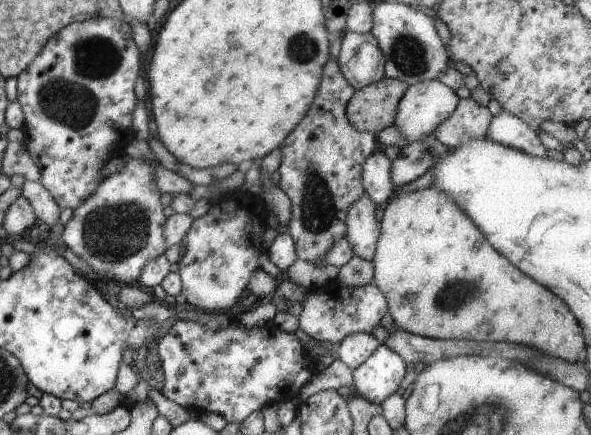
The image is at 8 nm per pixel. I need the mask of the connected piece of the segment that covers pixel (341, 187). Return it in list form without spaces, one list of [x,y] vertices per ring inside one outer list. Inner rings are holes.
[[[329,58],[329,63],[324,68],[320,89],[312,107],[309,108],[308,115],[281,144],[279,187],[292,201],[291,219],[287,229],[295,242],[297,257],[305,259],[314,267],[325,267],[328,253],[348,235],[348,213],[366,192],[363,181],[364,165],[369,156],[375,152],[375,134],[357,131],[349,121],[348,104],[356,90],[344,76],[340,62]]]

